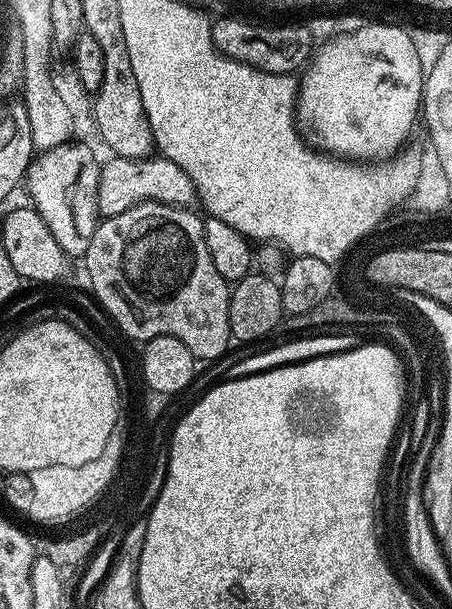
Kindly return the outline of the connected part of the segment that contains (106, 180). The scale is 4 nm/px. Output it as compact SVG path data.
M118 155L108 159L112 160L100 164L100 180L96 184L94 197L95 207L101 217L117 216L146 200L157 200L159 204L177 206L188 206L193 203L195 192L190 178L174 162L163 158L138 161Z

